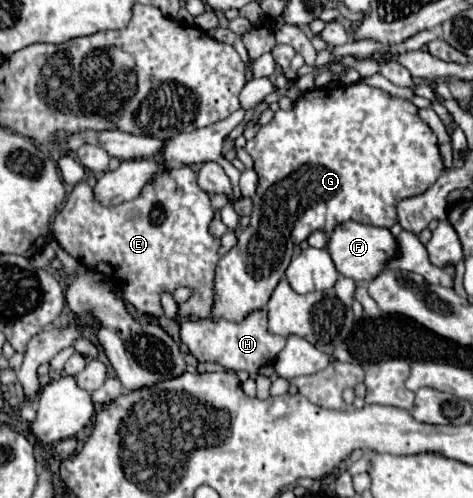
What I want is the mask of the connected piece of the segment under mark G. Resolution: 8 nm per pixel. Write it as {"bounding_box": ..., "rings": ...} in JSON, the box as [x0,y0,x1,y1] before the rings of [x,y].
{"bounding_box":[213,84,443,320],"rings":[[[351,84],[351,86],[335,86],[335,88],[315,88],[309,90],[305,94],[301,94],[291,110],[277,110],[271,118],[269,124],[261,126],[255,134],[253,140],[247,142],[245,150],[249,152],[249,156],[255,162],[255,172],[259,176],[259,188],[253,196],[253,212],[251,212],[251,224],[239,232],[237,236],[237,244],[219,260],[217,264],[217,272],[215,272],[215,294],[217,300],[213,302],[213,316],[217,318],[227,318],[227,320],[241,320],[245,318],[249,312],[263,308],[275,286],[279,284],[279,280],[283,278],[291,254],[293,254],[293,246],[301,244],[303,240],[307,240],[307,236],[315,230],[327,230],[331,232],[337,224],[347,222],[347,220],[355,220],[361,224],[371,224],[371,226],[385,226],[391,228],[395,224],[395,204],[403,198],[409,198],[411,194],[423,194],[443,172],[443,164],[441,164],[441,154],[439,154],[439,146],[437,146],[437,138],[431,132],[431,128],[419,120],[417,116],[417,108],[401,98],[391,98],[391,96],[381,96],[381,90],[371,88],[367,84]]]}

